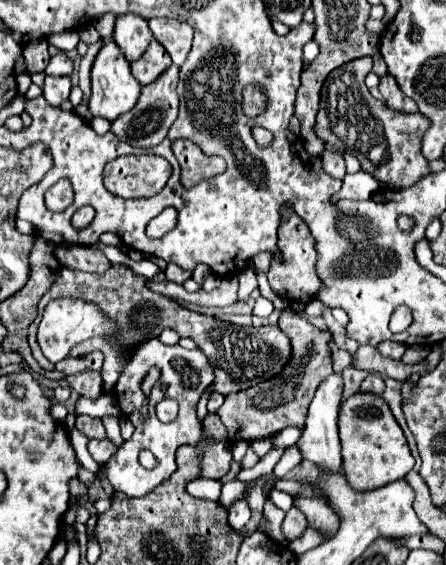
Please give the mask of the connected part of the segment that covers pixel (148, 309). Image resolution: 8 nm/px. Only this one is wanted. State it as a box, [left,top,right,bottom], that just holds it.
[28,264,290,396]

